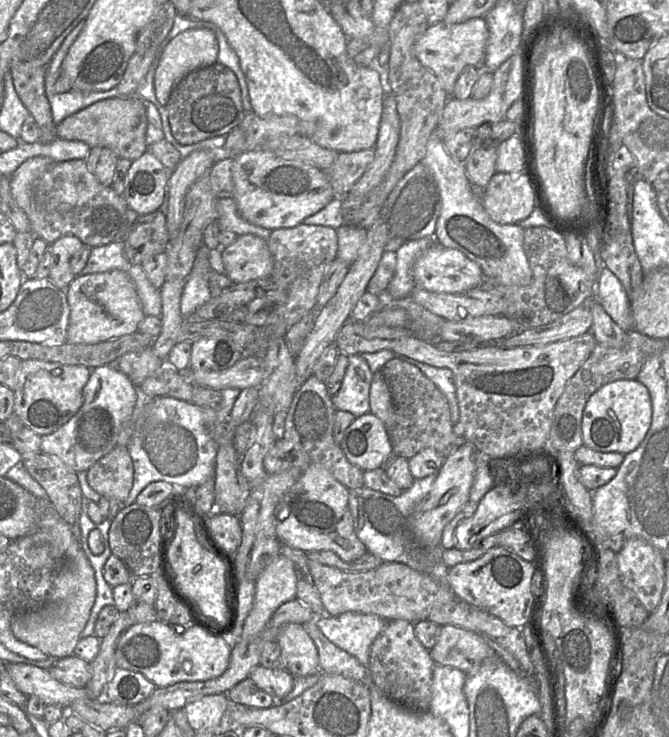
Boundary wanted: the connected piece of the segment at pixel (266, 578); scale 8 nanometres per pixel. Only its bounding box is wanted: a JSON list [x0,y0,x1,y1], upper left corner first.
[240,554,296,640]

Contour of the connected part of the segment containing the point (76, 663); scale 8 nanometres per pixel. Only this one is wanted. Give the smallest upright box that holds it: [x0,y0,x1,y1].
[48,654,90,687]

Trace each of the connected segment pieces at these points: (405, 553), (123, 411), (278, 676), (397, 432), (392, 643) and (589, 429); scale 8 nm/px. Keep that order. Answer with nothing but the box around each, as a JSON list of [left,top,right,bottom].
[[348,474,448,581],[41,364,137,473],[249,665,294,700],[381,359,466,459],[367,619,435,712],[581,379,652,455]]

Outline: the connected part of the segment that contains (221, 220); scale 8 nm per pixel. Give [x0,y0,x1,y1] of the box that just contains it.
[216,198,272,241]

